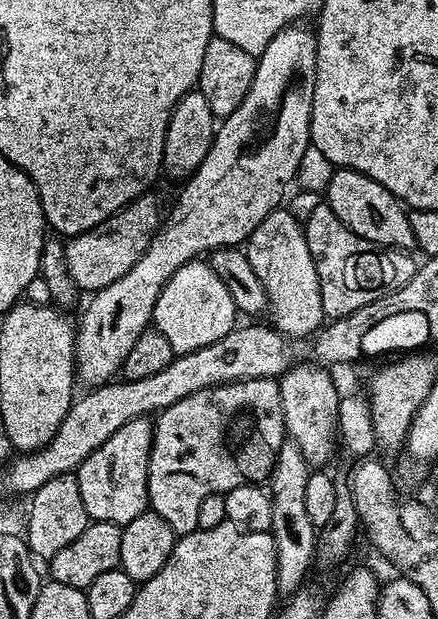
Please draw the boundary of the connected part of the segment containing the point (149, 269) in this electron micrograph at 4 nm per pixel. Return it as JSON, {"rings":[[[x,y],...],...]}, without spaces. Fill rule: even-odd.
{"rings":[[[302,23],[287,25],[274,36],[268,47],[264,47],[256,59],[252,87],[248,87],[244,103],[240,103],[232,115],[221,118],[214,131],[212,147],[208,147],[208,155],[204,155],[204,163],[200,163],[192,176],[185,178],[183,185],[186,186],[179,191],[170,214],[167,217],[165,214],[144,255],[136,259],[128,275],[120,275],[116,283],[108,283],[108,287],[97,290],[91,296],[94,298],[87,303],[82,322],[77,322],[74,338],[74,364],[77,380],[81,384],[82,381],[86,387],[107,384],[121,370],[124,359],[128,359],[128,351],[132,351],[136,339],[140,339],[142,332],[151,324],[154,304],[160,291],[166,286],[166,281],[176,275],[180,266],[209,255],[216,249],[241,246],[252,235],[252,231],[264,223],[266,216],[283,204],[287,196],[286,184],[295,180],[300,159],[305,149],[311,146],[310,104],[314,94],[318,38],[313,28],[305,29],[304,26]]]}

